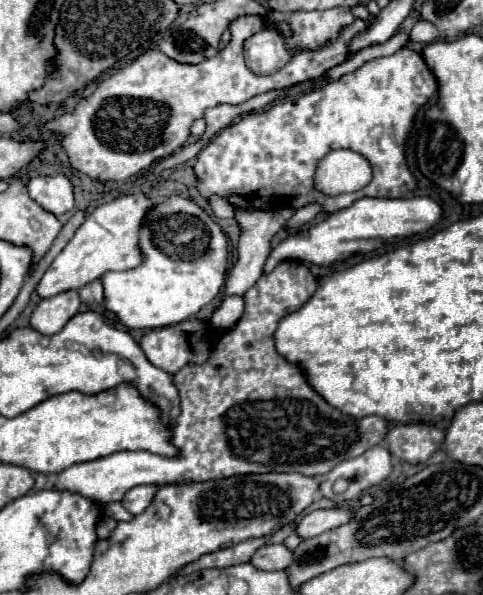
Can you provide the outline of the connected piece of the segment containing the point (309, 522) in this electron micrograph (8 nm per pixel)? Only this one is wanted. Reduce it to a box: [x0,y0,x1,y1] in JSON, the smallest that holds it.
[296,507,354,539]

